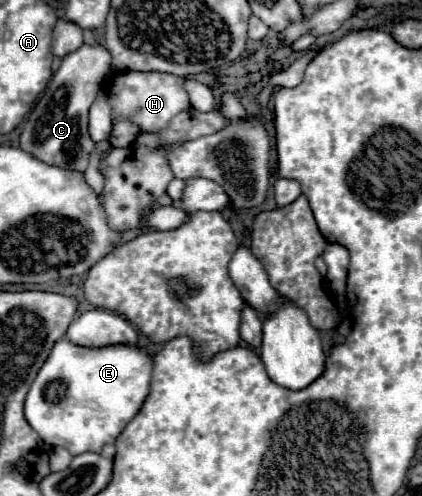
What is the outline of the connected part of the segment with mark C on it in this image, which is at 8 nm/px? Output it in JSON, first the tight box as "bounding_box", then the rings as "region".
{"bounding_box":[19,43,111,171],"region":[[[83,43],[79,49],[63,57],[59,69],[53,73],[45,93],[33,107],[25,121],[19,147],[33,153],[37,159],[49,165],[61,165],[75,171],[85,171],[89,163],[89,153],[93,151],[93,141],[87,131],[89,107],[97,97],[105,71],[111,69],[109,51],[103,45]]]}

